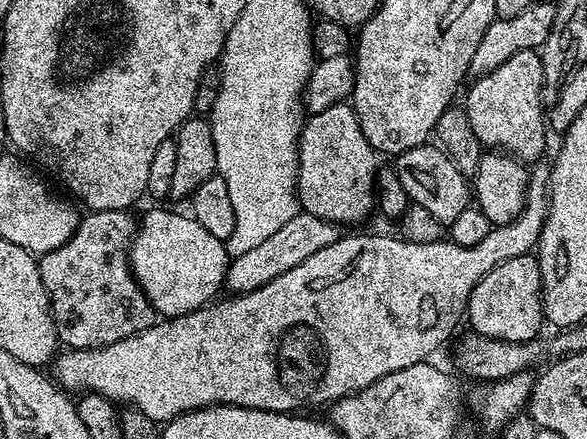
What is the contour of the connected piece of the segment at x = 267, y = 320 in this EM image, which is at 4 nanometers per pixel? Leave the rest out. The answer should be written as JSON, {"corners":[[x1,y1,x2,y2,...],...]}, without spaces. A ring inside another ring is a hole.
{"corners":[[535,164,529,170,530,182,526,188,526,202,520,215,516,215,516,219,512,219,512,223,491,227,488,235,484,235,484,239,480,239,480,243,476,243,472,247,460,247,449,239,434,243,412,243,403,240,398,235,394,235,394,237,381,237,378,233,358,233,355,237,343,235,336,243,332,243,332,247,324,247,324,251,316,251,316,255,308,255,308,259,304,259,304,263,292,267,292,271,284,271,284,275,276,275,276,279,272,279,272,283,264,283,264,287,256,287,254,291,227,296,227,301,215,300,183,317,159,320,157,323,149,325,144,331,140,331,120,343,112,343,108,347,59,352,52,365,52,369,58,372,57,384,66,391,78,389,77,391,99,393,115,403,126,401,122,403,144,411,144,415,148,415,148,419,159,423,170,421,174,417,179,417,181,413,187,413,193,409,207,409,210,405,235,405,249,409,263,409,273,413,306,411,309,410,306,409,309,405,324,404,323,406,325,406,327,403,340,400,347,393,367,389,369,385,376,383,376,379,380,379,384,375,392,375,392,371,400,371,404,367,412,367,416,363,433,358,433,353,445,343,446,336,457,327,458,320,460,322,463,320,466,300,476,287,476,283,480,283,480,279,484,279,484,275,488,275,488,271,500,267,500,263,508,263,508,259,516,259,520,255,530,253,537,246,540,231,544,227,550,188,550,165,542,164]]}

